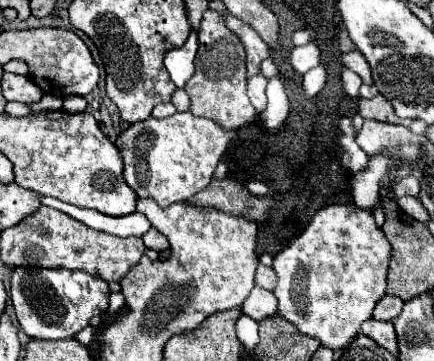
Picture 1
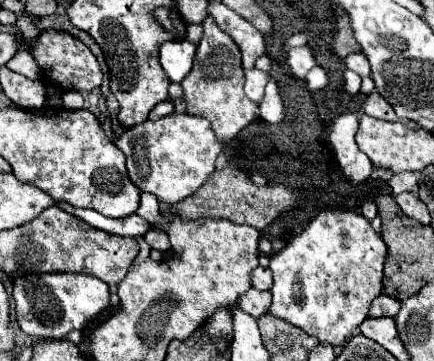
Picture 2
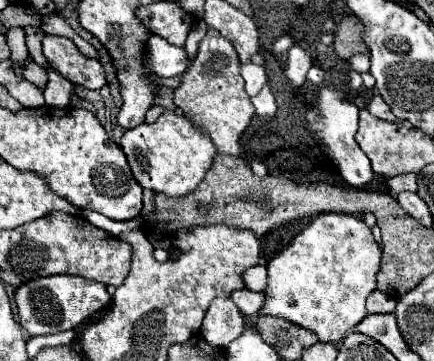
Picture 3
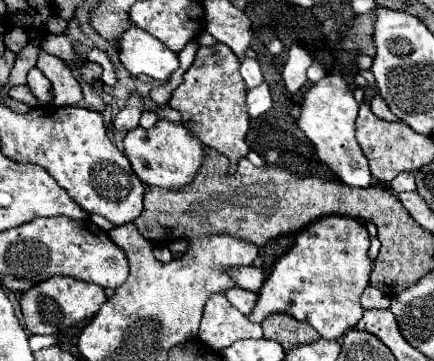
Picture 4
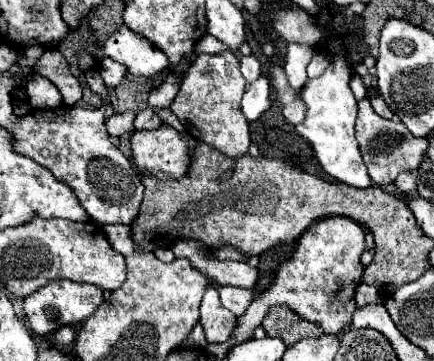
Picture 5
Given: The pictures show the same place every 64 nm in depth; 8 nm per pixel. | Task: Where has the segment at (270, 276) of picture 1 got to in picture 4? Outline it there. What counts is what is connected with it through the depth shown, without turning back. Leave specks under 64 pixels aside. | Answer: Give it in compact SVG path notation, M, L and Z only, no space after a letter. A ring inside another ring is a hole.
M256 266L228 268L228 276L234 280L234 284L238 288L246 288L246 290L252 290L252 292L258 292L264 284L262 268L256 268Z

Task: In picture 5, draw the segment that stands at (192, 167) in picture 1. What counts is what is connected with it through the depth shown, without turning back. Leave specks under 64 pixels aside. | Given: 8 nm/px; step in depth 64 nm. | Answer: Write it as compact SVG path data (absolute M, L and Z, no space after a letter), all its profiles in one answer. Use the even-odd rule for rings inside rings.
M170 126L158 130L138 130L132 140L134 166L140 172L150 172L162 180L182 178L188 172L194 138L178 134Z

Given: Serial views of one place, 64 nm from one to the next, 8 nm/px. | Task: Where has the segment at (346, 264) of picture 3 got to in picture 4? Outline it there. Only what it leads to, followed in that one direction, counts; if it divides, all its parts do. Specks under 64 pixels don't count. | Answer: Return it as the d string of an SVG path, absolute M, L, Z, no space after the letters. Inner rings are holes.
M322 216L306 226L296 244L284 254L270 278L258 292L258 302L248 314L250 322L262 322L272 312L288 312L300 322L310 324L326 340L338 340L356 326L362 316L360 296L370 284L372 260L368 258L370 238L366 226L348 216Z

